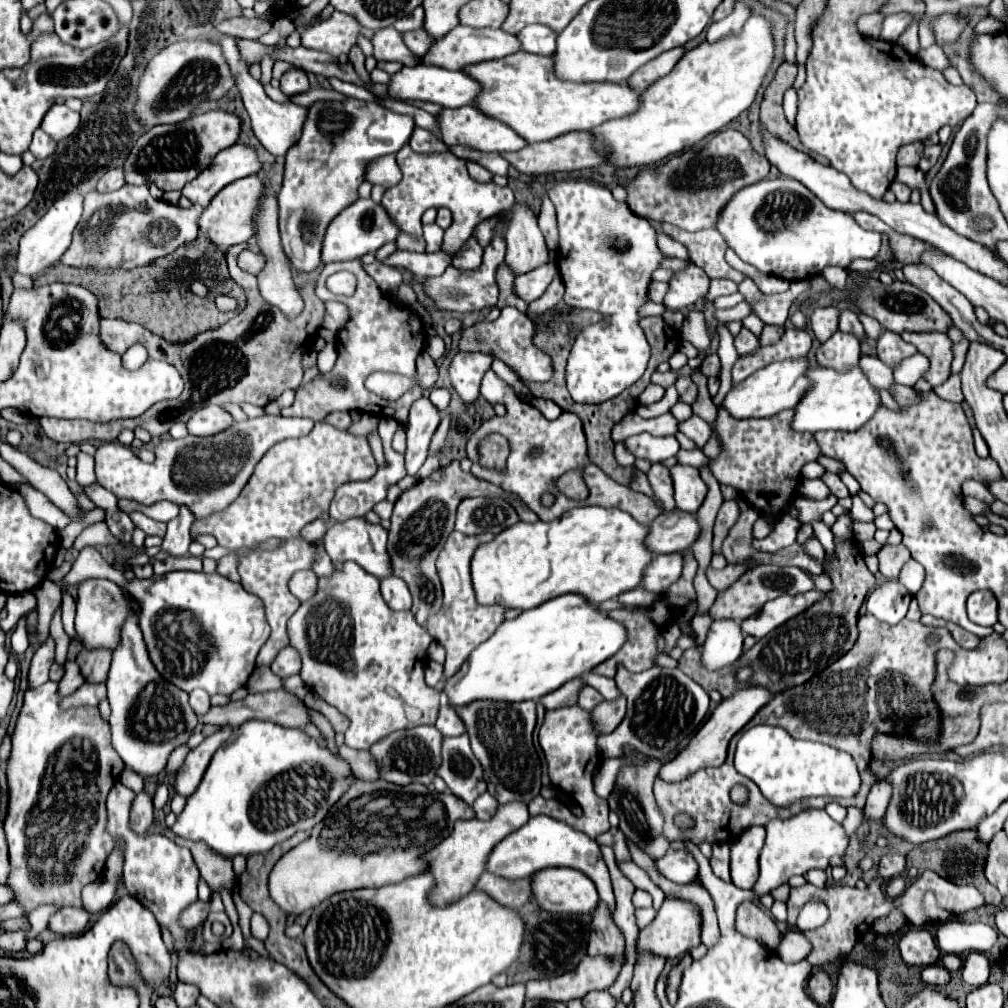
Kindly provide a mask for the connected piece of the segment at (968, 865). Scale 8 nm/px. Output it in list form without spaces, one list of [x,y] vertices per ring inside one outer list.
[[[966,830],[966,832],[954,832],[946,838],[934,840],[934,842],[926,842],[920,846],[914,846],[908,852],[908,864],[916,866],[918,872],[926,872],[926,870],[934,870],[936,874],[940,874],[942,878],[954,882],[954,884],[972,884],[976,886],[982,896],[984,896],[984,904],[994,904],[998,906],[1002,902],[1002,896],[996,888],[992,888],[988,884],[988,880],[984,878],[984,860],[986,860],[986,844],[980,844],[976,840],[976,832],[974,830]]]

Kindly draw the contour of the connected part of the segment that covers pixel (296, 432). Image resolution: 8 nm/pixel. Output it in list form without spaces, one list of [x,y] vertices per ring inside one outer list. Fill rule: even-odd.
[[[262,416],[262,418],[250,418],[244,422],[232,424],[228,430],[210,436],[210,438],[198,438],[198,436],[186,436],[182,440],[164,440],[156,448],[156,462],[146,464],[136,458],[132,448],[122,446],[118,442],[106,442],[96,452],[96,478],[100,486],[110,490],[116,498],[130,498],[144,506],[150,506],[158,500],[170,500],[174,504],[188,504],[188,508],[194,512],[196,518],[208,516],[212,512],[224,510],[232,500],[238,498],[240,490],[246,486],[248,478],[254,472],[254,466],[260,462],[260,458],[272,448],[276,442],[286,438],[298,438],[302,436],[302,418],[284,418],[284,416]]]

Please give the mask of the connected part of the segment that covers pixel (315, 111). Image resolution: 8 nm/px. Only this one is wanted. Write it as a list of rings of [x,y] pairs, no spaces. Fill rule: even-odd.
[[[346,98],[342,102],[322,102],[320,100],[308,108],[302,138],[286,156],[284,184],[278,194],[282,246],[284,246],[288,260],[292,262],[296,270],[310,274],[320,266],[320,248],[322,248],[324,232],[328,224],[332,222],[332,218],[358,198],[356,190],[364,182],[366,162],[378,156],[396,154],[410,140],[412,130],[414,130],[412,116],[396,114],[376,102],[364,102],[356,98]]]

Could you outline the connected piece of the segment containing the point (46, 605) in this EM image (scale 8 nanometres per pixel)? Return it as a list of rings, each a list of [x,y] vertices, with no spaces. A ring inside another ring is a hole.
[[[42,580],[40,588],[34,588],[32,592],[36,596],[36,610],[38,610],[36,638],[38,642],[44,642],[48,638],[48,626],[50,626],[52,614],[62,602],[62,592],[60,592],[60,586],[50,580]]]

